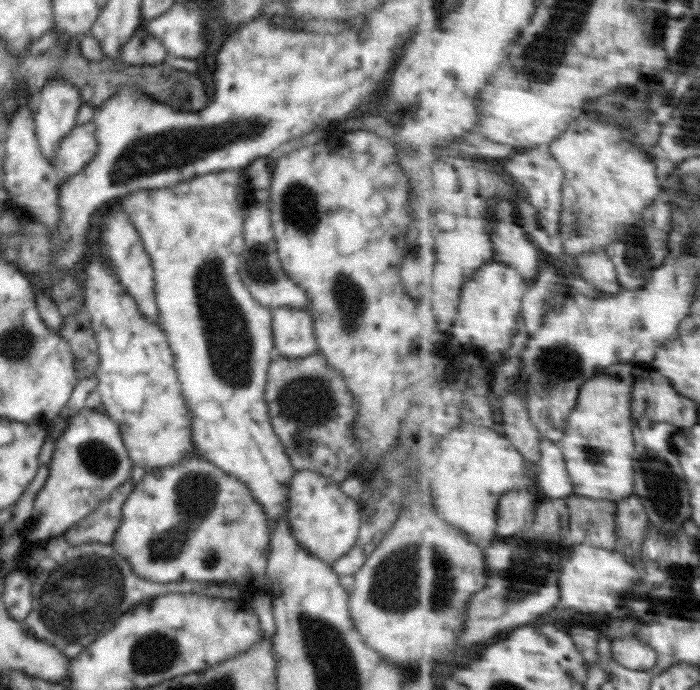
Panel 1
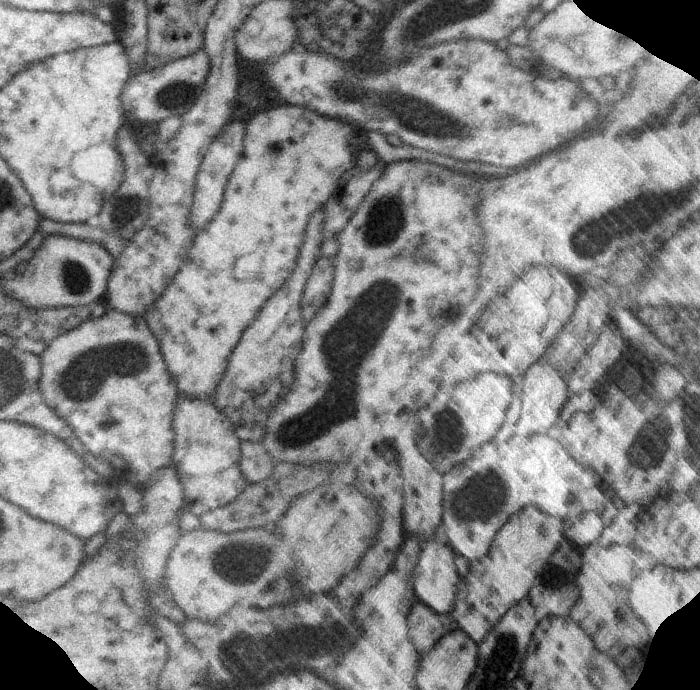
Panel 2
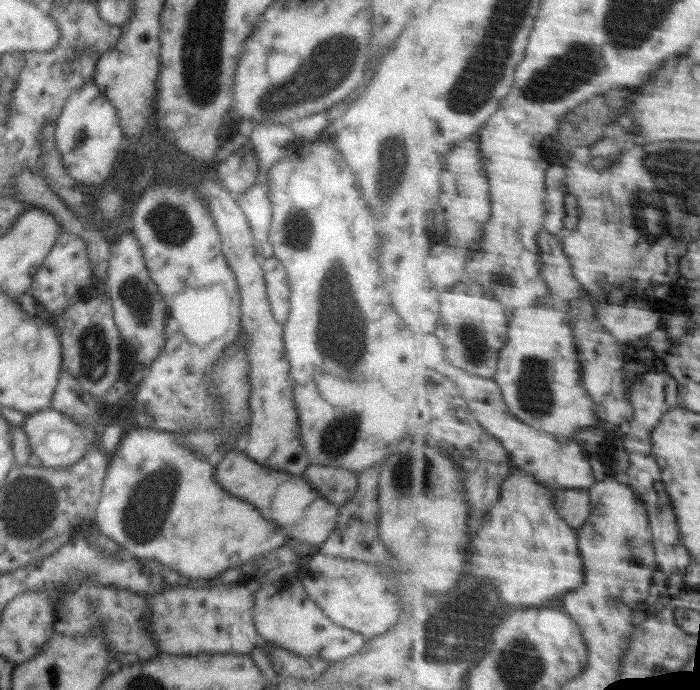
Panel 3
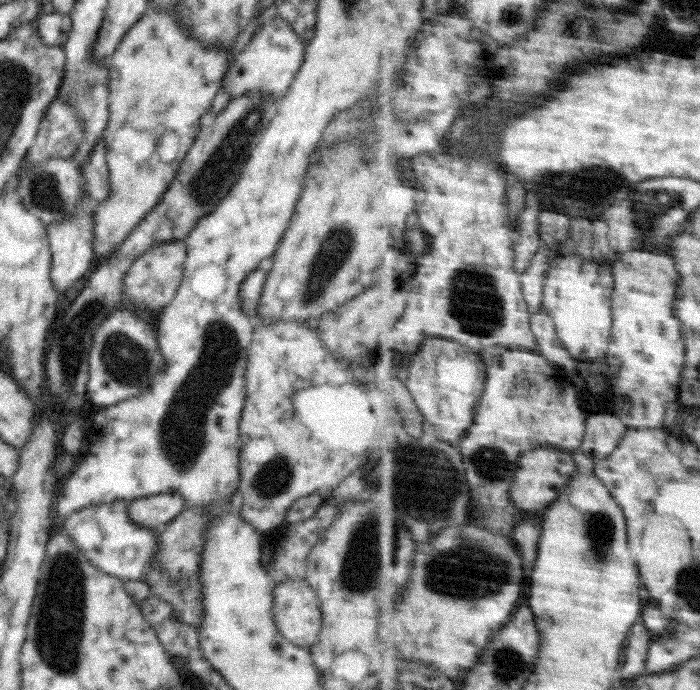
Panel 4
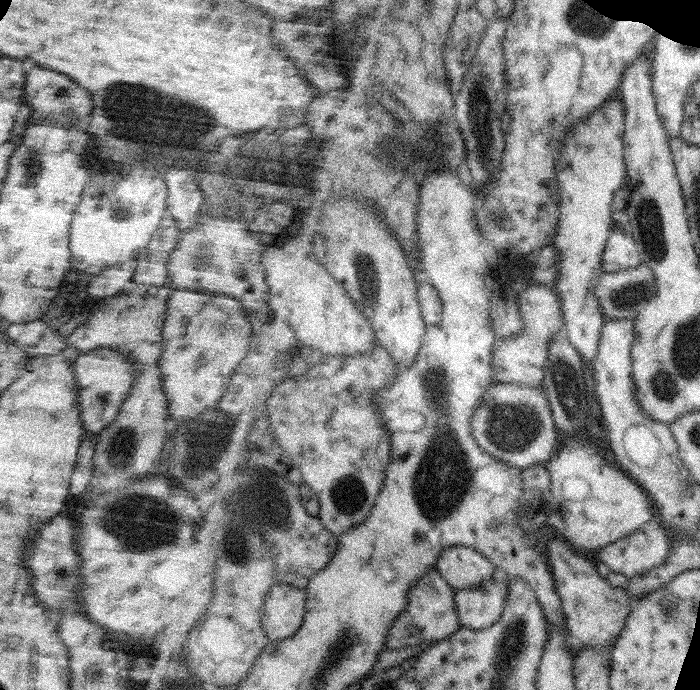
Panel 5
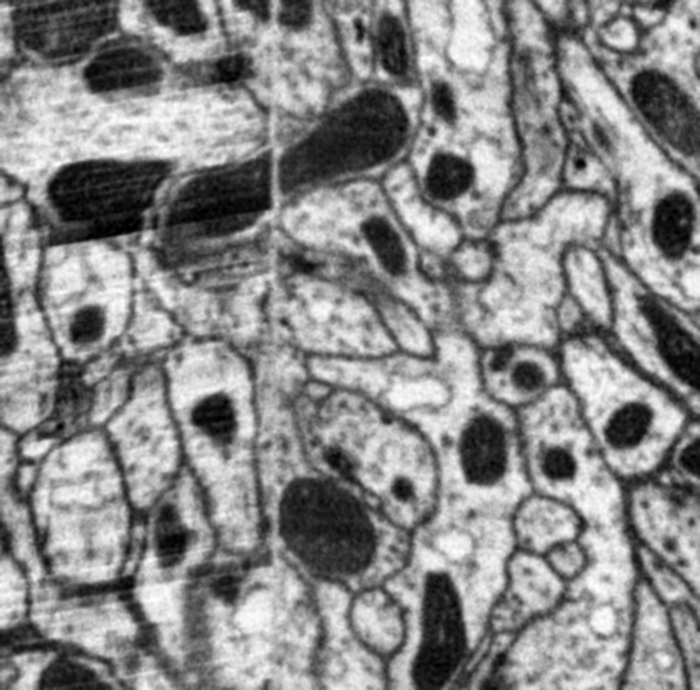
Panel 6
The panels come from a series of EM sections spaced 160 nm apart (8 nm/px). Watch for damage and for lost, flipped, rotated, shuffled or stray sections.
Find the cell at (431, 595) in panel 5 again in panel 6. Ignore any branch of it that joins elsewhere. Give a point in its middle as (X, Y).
(534, 589)

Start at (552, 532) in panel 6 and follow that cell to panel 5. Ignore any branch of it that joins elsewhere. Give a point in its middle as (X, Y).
(462, 568)

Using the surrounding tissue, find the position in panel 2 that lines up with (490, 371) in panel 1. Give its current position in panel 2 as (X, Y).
(445, 451)

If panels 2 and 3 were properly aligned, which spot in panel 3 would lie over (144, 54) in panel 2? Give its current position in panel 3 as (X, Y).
(2, 219)

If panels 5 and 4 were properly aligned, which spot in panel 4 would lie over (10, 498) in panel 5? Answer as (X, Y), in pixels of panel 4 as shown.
(583, 598)

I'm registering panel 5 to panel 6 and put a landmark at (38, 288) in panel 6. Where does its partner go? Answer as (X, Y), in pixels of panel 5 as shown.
(73, 191)

